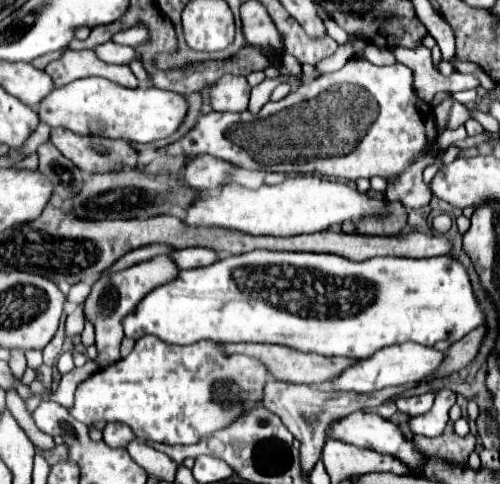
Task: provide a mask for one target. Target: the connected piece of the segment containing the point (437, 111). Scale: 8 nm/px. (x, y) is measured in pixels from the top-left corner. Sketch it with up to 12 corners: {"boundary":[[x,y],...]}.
{"boundary":[[451,98],[433,108],[437,132],[445,130]]}

